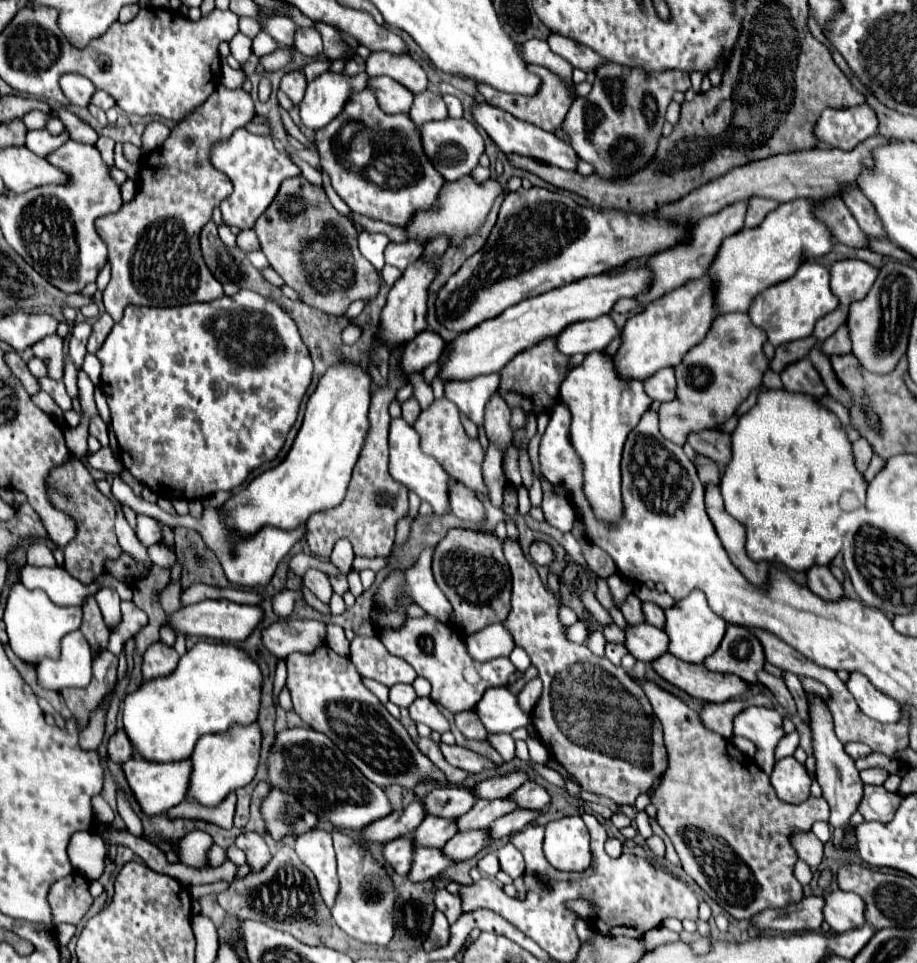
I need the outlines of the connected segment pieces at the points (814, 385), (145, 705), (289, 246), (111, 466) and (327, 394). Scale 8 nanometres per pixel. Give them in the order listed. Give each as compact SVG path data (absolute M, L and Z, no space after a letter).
M807 358L801 362L795 362L793 366L787 366L781 372L781 380L783 380L785 390L793 394L807 394L813 398L821 398L827 394L827 388L819 372Z
M197 642L191 650L181 656L179 666L173 674L165 678L153 678L139 686L123 700L123 724L129 740L135 746L135 752L141 758L153 762L175 762L191 756L193 746L205 734L227 732L231 724L251 724L257 720L261 704L261 686L263 674L259 664L235 644L217 644L217 642Z
M303 176L289 178L281 184L275 202L265 210L265 214L255 222L253 228L261 242L261 252L267 256L271 268L285 280L287 286L301 294L301 300L311 308L323 310L333 316L343 316L351 302L373 300L379 292L381 280L377 270L357 248L357 230L351 218L341 216L329 202L323 186L315 186Z
M101 448L99 452L95 454L89 454L89 464L97 470L103 470L107 474L119 474L123 470L121 462L113 456L111 448Z
M347 362L331 366L307 400L301 430L287 458L277 468L253 478L245 490L223 504L227 526L247 536L265 524L293 530L311 514L337 506L345 498L353 466L369 432L369 400L371 376L363 368Z

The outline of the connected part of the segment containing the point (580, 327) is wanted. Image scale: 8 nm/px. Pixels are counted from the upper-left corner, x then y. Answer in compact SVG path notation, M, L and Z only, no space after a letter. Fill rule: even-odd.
M609 316L575 322L557 336L557 350L565 356L589 354L593 350L605 350L615 336L619 336L619 330Z

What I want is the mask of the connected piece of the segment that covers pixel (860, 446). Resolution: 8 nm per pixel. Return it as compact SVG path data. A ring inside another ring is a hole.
M857 438L851 446L853 446L853 458L855 458L857 470L865 472L867 466L869 466L869 462L871 462L871 458L873 458L871 446L865 442L865 438Z

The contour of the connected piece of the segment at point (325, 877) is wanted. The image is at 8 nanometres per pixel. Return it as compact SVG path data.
M311 828L309 832L303 832L295 838L293 848L301 858L301 862L309 866L311 872L315 874L325 904L333 908L335 896L339 892L339 880L337 880L335 850L333 850L331 834L327 830Z

